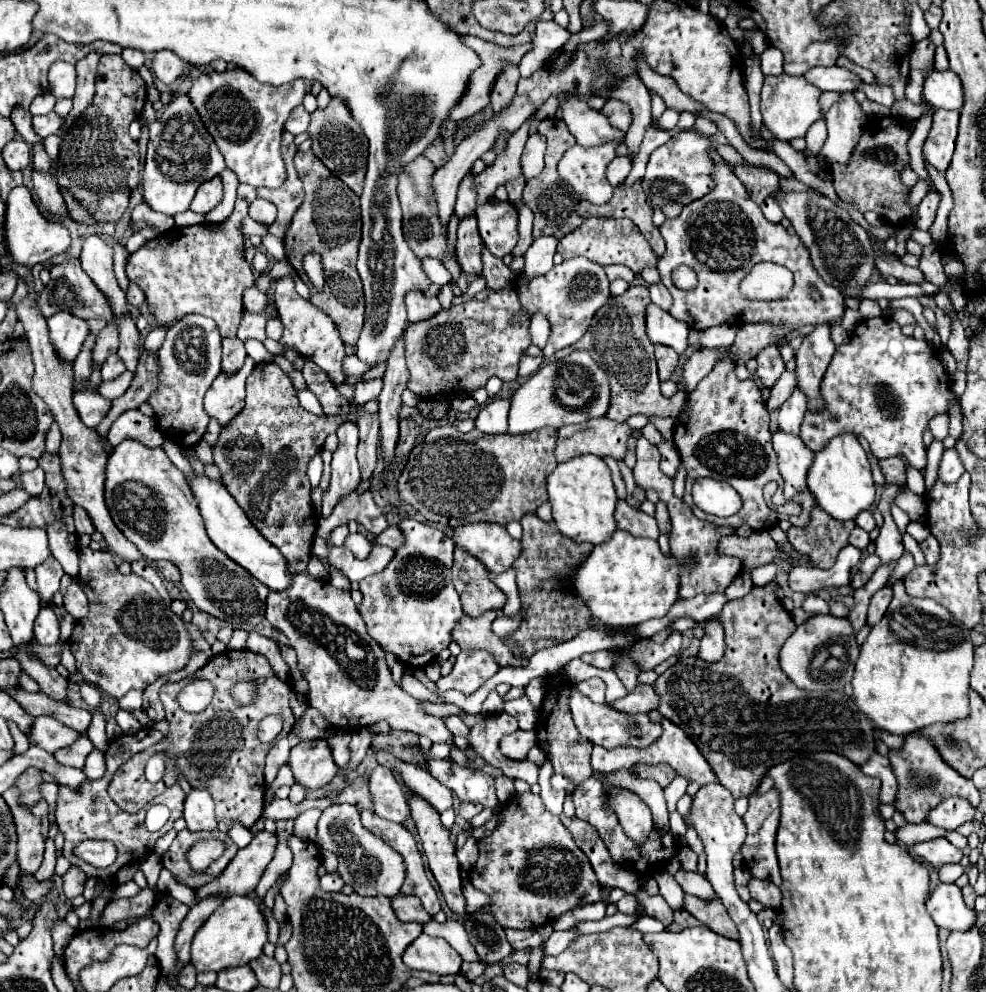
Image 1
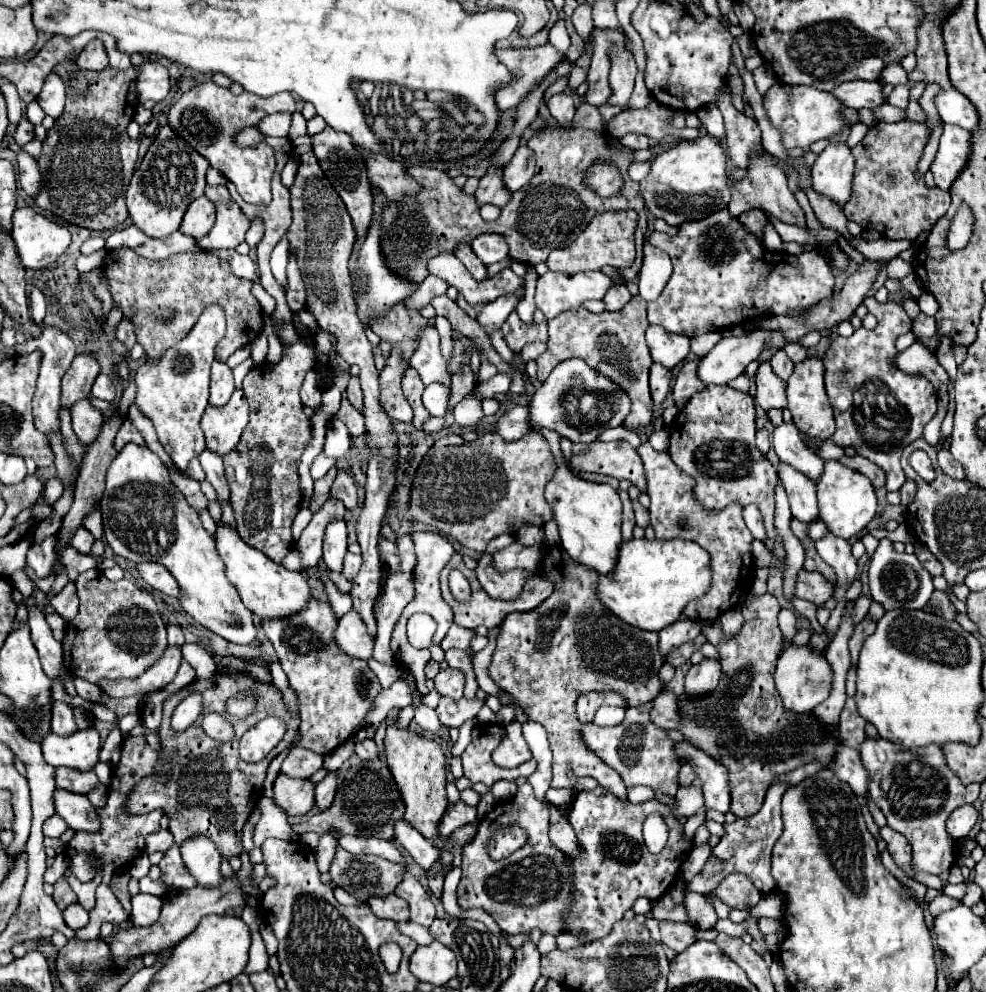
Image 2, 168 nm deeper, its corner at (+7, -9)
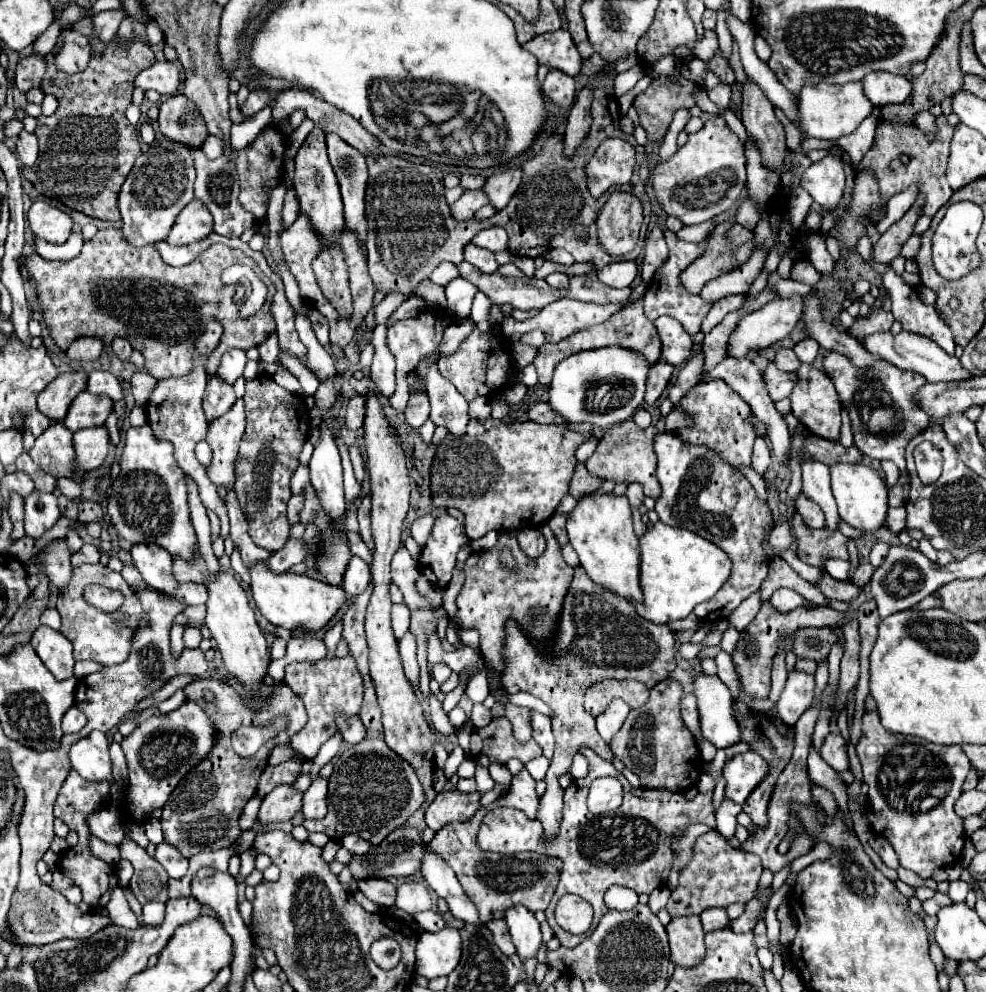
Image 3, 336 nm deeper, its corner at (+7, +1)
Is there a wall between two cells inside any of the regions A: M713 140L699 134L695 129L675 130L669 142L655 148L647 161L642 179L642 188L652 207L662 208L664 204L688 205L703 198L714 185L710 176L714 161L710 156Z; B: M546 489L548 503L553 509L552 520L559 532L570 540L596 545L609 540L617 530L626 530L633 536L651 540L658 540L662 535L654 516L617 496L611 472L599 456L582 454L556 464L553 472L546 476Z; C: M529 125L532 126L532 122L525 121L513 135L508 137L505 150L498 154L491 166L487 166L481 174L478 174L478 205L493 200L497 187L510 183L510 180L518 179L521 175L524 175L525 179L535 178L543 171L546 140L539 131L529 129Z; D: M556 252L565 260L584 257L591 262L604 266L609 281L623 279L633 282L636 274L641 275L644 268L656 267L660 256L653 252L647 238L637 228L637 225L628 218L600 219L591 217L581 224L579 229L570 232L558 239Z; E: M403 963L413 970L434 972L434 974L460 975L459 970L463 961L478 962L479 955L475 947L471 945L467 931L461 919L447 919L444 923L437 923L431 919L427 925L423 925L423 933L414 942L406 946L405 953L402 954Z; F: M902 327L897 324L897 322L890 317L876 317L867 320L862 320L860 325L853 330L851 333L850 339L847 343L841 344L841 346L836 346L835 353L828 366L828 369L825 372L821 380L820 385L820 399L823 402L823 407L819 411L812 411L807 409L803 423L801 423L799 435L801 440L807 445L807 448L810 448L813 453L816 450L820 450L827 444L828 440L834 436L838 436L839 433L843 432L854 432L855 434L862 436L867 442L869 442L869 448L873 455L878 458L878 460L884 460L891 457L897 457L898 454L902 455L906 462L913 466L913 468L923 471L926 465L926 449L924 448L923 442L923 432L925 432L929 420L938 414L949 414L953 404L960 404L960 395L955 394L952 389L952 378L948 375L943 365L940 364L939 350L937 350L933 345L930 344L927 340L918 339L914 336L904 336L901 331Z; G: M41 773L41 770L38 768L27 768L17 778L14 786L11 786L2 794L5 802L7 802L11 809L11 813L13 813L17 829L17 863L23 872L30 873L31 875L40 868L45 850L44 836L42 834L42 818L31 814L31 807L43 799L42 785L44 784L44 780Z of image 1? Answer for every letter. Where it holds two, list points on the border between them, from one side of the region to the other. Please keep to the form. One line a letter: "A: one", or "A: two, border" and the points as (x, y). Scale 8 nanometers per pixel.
A: one
B: two, border (618, 497), (613, 511), (613, 518), (618, 529)
C: two, border (531, 130), (520, 156), (523, 174)
D: two, border (604, 267), (608, 264), (626, 265), (635, 274)
E: two, border (423, 933), (442, 937), (463, 960)
F: one
G: two, border (14, 785), (19, 790), (19, 800), (24, 805), (30, 807)

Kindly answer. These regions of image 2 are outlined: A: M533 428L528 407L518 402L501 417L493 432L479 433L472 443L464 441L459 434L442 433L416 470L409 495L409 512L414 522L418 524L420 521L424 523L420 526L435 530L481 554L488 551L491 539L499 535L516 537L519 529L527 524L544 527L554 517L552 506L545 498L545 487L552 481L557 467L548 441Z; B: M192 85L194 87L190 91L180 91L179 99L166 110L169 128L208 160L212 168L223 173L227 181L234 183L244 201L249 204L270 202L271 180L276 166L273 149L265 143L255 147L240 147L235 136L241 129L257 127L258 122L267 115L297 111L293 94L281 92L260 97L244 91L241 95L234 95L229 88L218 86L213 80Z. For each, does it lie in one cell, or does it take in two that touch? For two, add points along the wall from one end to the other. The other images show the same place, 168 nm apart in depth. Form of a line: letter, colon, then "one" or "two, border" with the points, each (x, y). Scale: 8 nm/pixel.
A: two, border (494, 431), (506, 440), (514, 440), (527, 432), (533, 431)
B: one

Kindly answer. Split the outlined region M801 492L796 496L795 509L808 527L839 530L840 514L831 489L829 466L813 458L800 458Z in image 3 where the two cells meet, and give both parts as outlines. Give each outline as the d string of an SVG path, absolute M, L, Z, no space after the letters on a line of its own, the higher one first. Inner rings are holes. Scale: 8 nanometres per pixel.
M800 458L800 460L802 466L801 493L821 507L825 518L824 528L830 532L837 532L841 517L838 514L837 503L831 489L829 466L813 458Z
M801 492L798 493L794 501L796 512L801 516L802 521L804 521L808 527L824 528L824 513L818 504Z

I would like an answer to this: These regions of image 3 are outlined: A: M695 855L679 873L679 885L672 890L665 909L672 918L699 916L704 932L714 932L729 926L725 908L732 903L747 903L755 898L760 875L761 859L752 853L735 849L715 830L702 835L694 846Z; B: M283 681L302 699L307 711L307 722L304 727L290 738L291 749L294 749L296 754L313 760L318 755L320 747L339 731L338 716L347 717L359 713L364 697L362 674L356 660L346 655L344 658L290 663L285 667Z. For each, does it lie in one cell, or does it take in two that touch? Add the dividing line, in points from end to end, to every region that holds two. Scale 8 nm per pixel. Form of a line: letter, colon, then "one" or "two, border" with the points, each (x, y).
A: two, border (724, 909), (719, 906), (710, 906), (699, 916)
B: one

